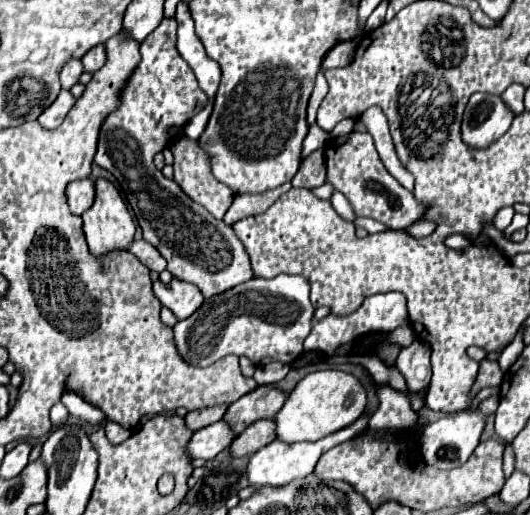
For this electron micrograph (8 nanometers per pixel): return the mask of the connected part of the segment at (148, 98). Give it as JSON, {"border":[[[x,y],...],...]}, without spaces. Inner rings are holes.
{"border":[[[165,17],[159,27],[141,43],[141,63],[137,65],[135,73],[131,75],[127,87],[123,89],[123,101],[121,105],[105,119],[103,123],[103,135],[99,135],[101,141],[101,157],[95,157],[95,163],[109,173],[115,175],[119,181],[137,221],[143,231],[143,239],[157,247],[157,251],[167,261],[167,271],[181,281],[193,283],[199,287],[203,297],[219,295],[235,285],[241,285],[253,277],[251,265],[247,261],[247,253],[241,245],[241,241],[231,233],[231,227],[223,221],[211,217],[201,205],[195,205],[181,187],[173,181],[163,177],[163,173],[153,165],[153,155],[163,151],[167,147],[167,141],[171,139],[167,135],[167,127],[171,125],[185,125],[197,111],[203,111],[209,103],[207,93],[203,93],[197,85],[197,79],[191,71],[191,67],[185,63],[185,59],[177,51],[177,21],[175,17]]]}

